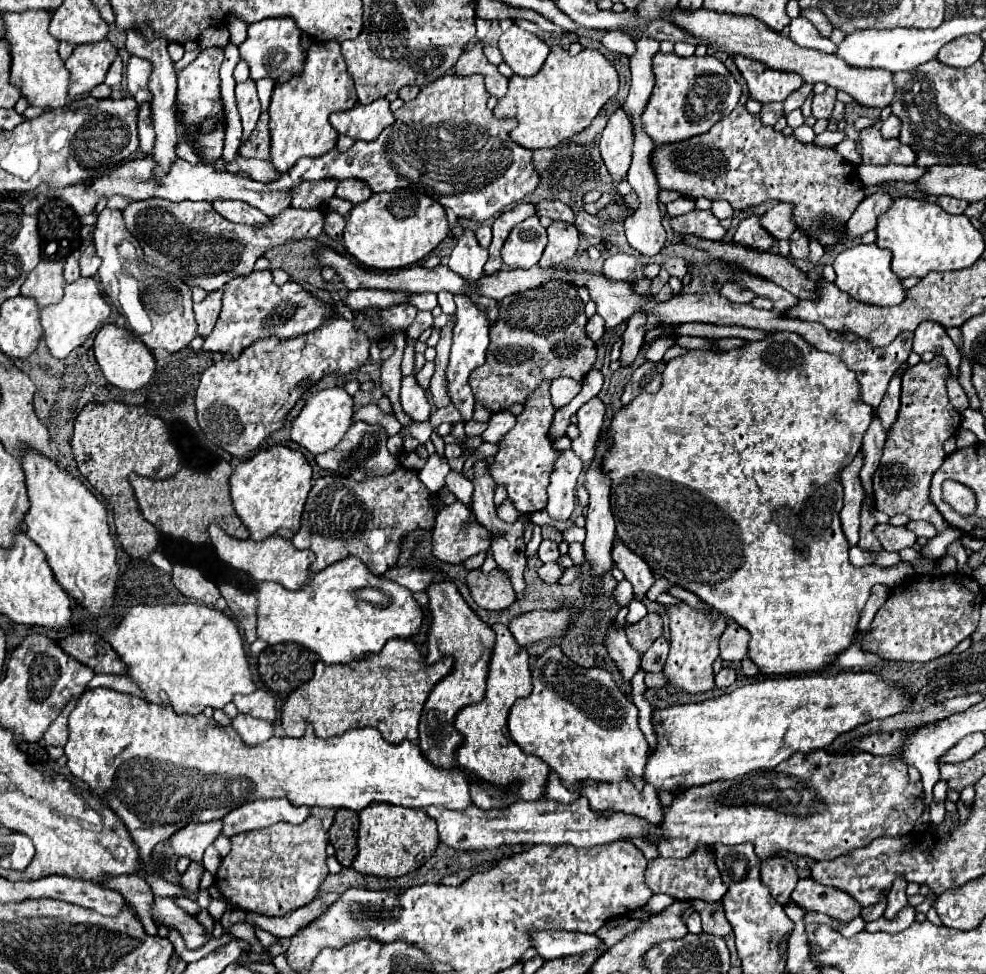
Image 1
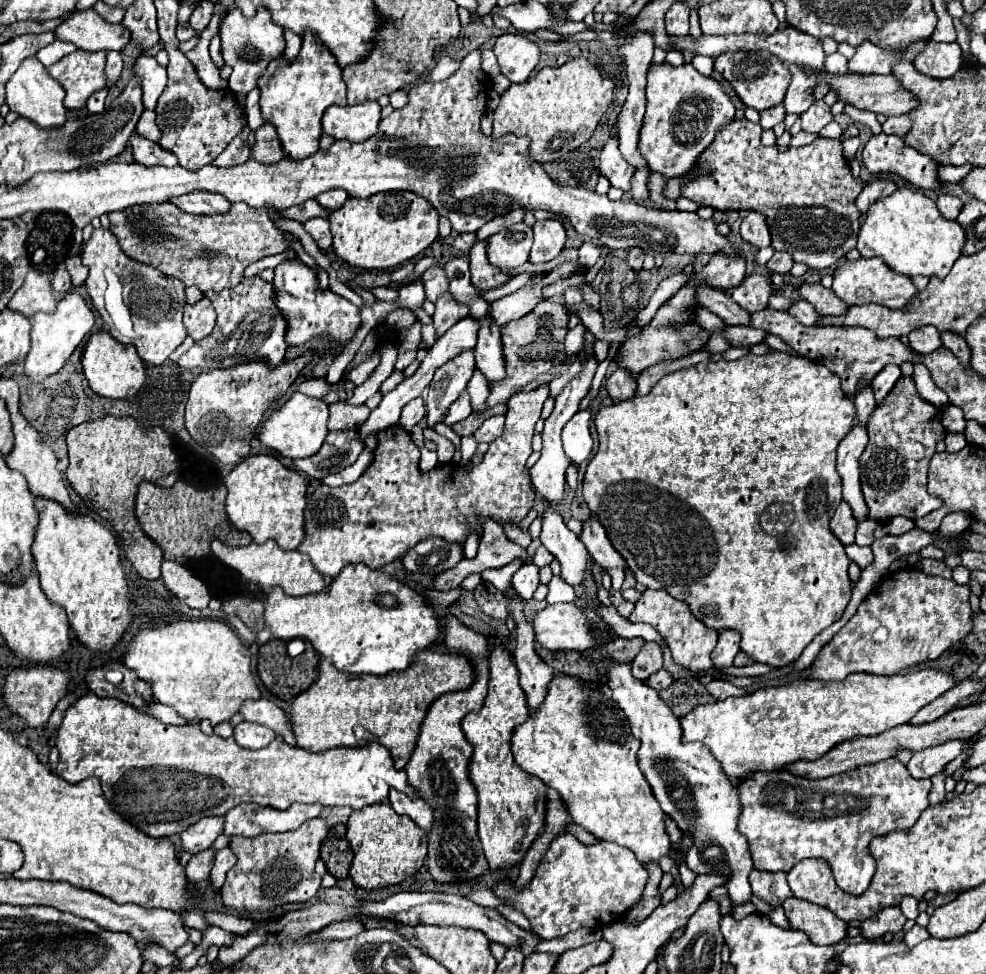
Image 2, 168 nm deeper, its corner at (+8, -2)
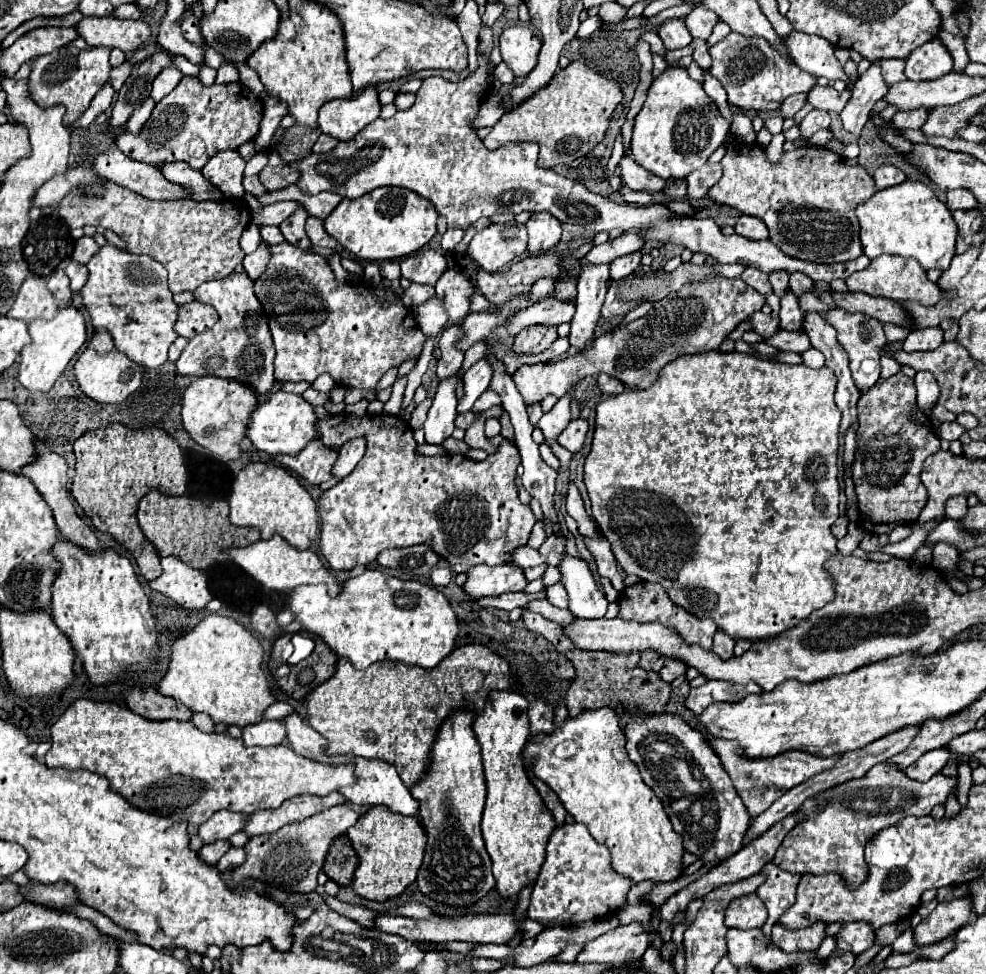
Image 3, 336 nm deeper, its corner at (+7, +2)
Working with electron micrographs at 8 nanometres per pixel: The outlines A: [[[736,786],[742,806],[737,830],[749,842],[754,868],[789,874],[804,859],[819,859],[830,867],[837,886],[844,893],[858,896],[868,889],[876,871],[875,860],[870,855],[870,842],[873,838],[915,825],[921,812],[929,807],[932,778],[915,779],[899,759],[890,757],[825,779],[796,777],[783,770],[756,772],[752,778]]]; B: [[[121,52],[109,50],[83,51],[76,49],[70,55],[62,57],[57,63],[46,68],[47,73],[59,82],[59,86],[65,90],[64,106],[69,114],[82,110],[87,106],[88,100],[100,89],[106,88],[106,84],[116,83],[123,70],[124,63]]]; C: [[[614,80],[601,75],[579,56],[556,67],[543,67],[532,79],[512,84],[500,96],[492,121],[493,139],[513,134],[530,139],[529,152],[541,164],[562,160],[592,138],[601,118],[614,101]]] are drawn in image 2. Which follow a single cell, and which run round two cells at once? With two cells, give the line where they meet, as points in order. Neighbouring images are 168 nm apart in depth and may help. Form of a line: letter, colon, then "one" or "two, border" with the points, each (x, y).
A: one
B: two, border (106, 52), (105, 78), (107, 83)
C: one

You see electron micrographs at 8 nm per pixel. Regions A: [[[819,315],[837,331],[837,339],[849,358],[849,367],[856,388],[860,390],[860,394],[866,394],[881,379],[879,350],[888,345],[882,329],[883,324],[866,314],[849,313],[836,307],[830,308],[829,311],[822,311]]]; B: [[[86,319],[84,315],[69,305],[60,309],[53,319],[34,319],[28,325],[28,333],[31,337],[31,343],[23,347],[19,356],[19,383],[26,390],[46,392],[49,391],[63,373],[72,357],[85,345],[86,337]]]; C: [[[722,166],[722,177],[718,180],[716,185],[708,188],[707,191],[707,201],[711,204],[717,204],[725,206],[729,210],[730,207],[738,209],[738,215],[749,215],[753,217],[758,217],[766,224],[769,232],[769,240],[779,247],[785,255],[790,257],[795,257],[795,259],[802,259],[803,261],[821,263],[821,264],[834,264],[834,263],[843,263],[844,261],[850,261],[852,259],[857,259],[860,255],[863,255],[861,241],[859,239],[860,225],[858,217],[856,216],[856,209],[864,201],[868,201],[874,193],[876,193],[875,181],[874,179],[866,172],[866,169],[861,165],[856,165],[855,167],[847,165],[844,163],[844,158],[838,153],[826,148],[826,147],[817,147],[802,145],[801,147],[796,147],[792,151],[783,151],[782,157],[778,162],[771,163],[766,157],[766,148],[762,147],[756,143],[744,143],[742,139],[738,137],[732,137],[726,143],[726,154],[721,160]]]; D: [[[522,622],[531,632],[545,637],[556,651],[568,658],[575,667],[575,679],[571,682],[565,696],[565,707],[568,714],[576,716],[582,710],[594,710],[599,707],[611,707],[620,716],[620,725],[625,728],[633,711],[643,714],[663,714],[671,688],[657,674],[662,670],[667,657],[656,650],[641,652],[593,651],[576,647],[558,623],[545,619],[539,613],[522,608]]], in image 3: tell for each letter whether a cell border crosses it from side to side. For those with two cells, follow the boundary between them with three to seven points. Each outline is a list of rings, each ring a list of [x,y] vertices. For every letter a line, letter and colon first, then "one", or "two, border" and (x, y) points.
A: one
B: one
C: one
D: two, border (640, 652), (638, 664), (643, 669), (653, 671), (656, 674)

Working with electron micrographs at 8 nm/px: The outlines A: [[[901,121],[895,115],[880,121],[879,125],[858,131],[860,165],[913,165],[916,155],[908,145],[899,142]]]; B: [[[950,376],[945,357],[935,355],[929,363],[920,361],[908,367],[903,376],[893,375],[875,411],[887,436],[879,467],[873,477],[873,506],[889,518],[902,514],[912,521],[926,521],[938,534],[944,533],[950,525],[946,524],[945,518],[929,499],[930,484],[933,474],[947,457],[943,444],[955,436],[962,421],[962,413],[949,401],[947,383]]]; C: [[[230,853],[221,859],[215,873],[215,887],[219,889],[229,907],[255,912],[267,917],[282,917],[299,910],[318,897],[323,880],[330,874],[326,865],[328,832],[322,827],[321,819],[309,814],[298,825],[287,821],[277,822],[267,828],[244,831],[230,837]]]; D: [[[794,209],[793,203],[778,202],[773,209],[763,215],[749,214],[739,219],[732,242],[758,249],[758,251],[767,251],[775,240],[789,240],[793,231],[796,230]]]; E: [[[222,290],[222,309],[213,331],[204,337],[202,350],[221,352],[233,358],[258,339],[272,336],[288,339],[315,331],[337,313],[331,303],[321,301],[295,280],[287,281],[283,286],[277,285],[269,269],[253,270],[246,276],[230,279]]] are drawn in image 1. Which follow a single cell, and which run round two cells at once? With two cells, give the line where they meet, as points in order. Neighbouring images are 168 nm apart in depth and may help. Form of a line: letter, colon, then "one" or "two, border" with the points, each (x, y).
A: two, border (878, 125), (880, 134), (884, 138), (897, 138)
B: two, border (902, 376), (898, 415), (887, 435)
C: one
D: two, border (762, 215), (760, 217), (760, 224), (775, 239)
E: one

